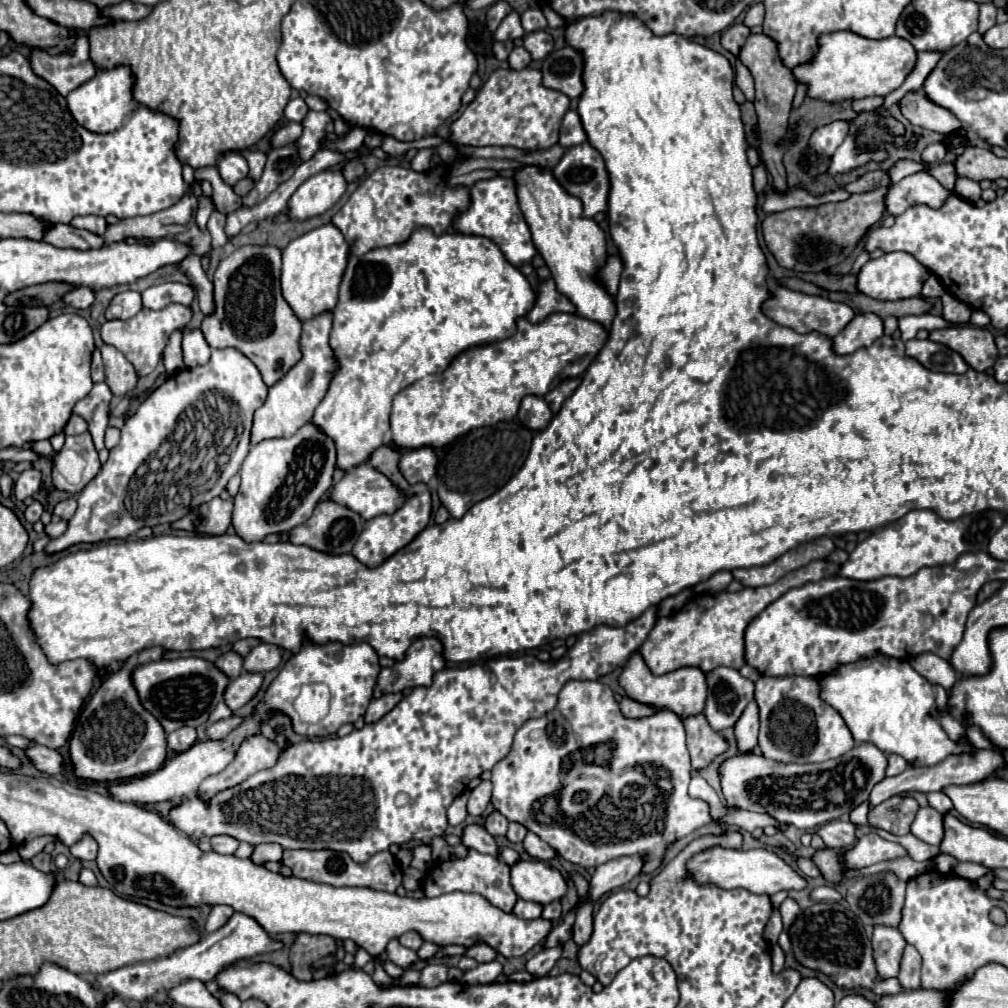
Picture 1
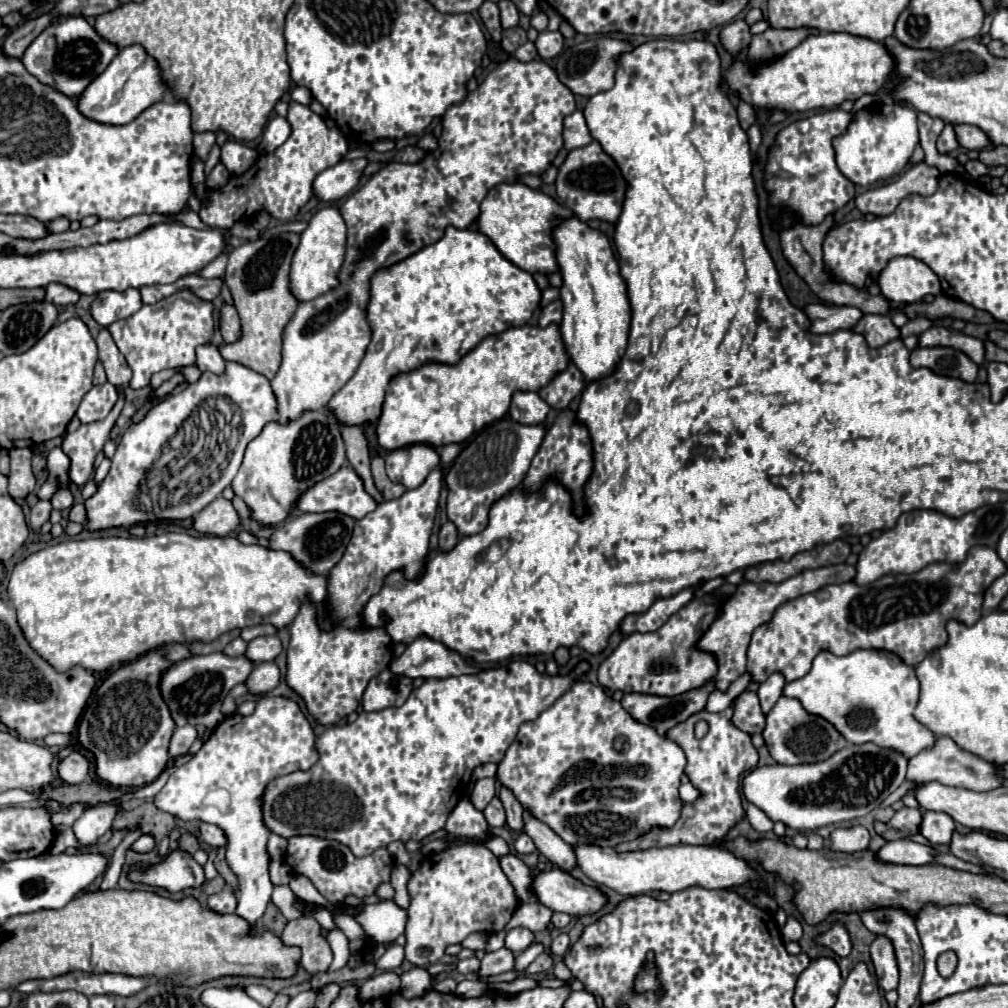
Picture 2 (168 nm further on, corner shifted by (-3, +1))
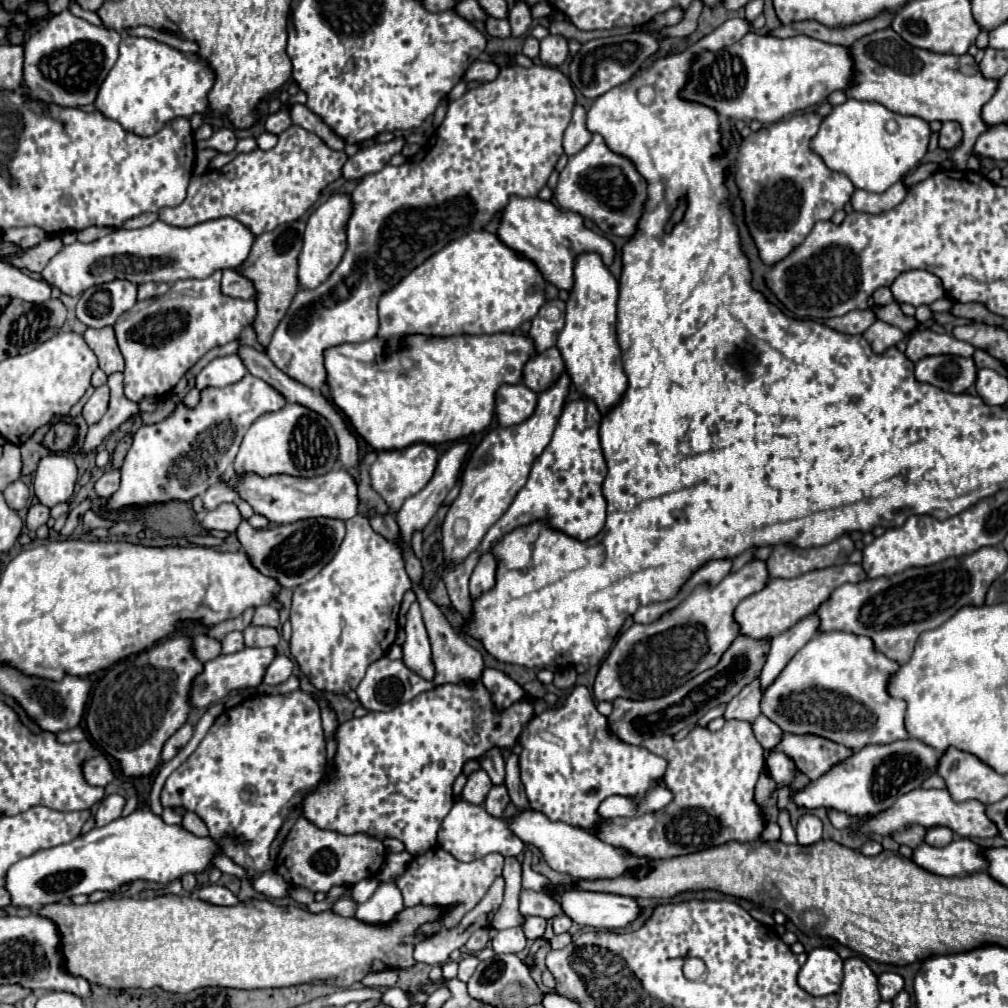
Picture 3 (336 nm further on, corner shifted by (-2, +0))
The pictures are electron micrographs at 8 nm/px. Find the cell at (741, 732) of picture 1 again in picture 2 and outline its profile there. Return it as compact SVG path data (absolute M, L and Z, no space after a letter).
M772 673L760 687L758 687L758 697L760 697L760 707L762 707L762 713L768 713L774 703L778 701L778 697L782 695L782 689L784 689L786 681L780 673Z

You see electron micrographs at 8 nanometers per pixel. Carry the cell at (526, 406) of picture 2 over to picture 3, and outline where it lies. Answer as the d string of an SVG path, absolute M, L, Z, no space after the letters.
M503 384L495 392L495 418L499 426L515 426L527 420L537 406L537 394L523 384Z

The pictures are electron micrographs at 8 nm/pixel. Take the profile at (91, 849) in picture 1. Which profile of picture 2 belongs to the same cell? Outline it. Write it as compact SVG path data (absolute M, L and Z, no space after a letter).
M92 807L82 813L82 817L74 823L76 841L84 847L94 845L112 825L116 817L116 807Z

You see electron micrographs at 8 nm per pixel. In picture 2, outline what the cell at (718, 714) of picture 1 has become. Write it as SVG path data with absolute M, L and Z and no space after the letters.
M742 691L734 701L732 701L732 723L744 731L744 733L762 733L764 729L764 713L760 711L760 703L754 691Z

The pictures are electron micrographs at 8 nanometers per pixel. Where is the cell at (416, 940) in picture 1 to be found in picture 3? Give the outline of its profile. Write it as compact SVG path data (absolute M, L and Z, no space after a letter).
M435 846L427 850L421 856L415 856L403 876L397 880L397 886L403 894L405 906L417 906L417 904L427 904L427 906L455 906L447 916L443 916L443 926L453 928L459 924L459 920L485 896L493 880L501 874L503 870L503 856L501 854L487 854L479 860L473 862L459 862L453 858L447 850L441 846Z

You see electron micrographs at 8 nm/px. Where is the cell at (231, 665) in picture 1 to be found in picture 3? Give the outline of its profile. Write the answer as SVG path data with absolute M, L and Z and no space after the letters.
M231 632L231 634L227 634L227 638L223 638L223 654L235 654L235 652L239 652L239 650L243 650L245 648L245 644L243 644L243 634L241 632Z

